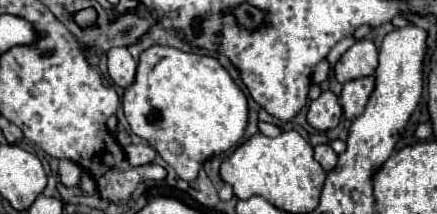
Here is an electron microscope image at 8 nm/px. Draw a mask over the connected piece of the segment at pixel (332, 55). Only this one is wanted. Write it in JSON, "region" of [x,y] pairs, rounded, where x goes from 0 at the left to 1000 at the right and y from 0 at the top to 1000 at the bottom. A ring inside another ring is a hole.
{"region":[[[805,168],[783,178],[783,187],[778,187],[778,196],[773,196],[773,206],[769,206],[769,215],[764,215],[755,243],[751,243],[751,262],[746,262],[751,299],[755,299],[755,308],[764,308],[764,299],[773,290],[773,271],[778,271],[778,262],[783,262],[783,252],[787,252],[787,243],[792,243],[792,234],[796,234],[796,224],[810,206],[810,196],[815,196],[815,187],[810,187]]]}

